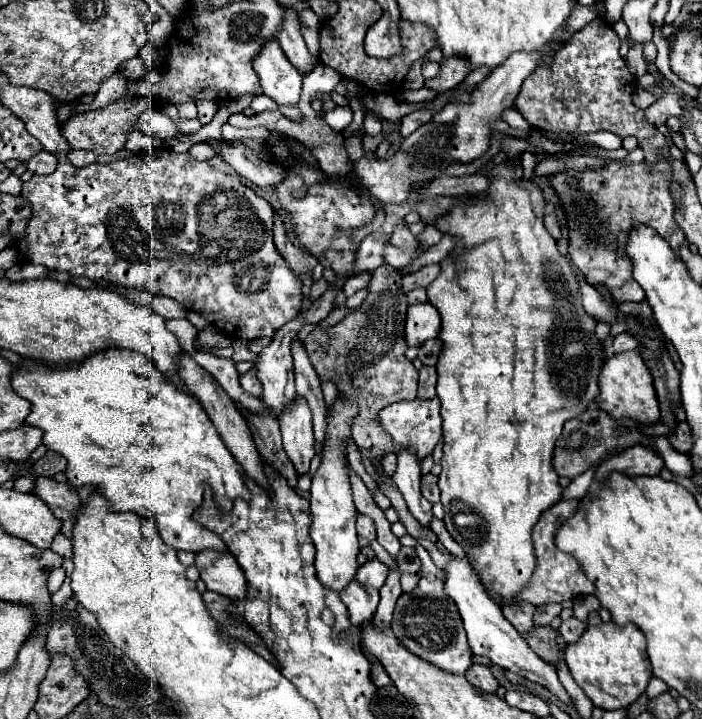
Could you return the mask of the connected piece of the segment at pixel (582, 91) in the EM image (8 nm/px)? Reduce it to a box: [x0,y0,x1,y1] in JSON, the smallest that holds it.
[515,19,669,163]

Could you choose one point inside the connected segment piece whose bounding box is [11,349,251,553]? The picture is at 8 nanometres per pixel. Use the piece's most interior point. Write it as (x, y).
(150, 449)

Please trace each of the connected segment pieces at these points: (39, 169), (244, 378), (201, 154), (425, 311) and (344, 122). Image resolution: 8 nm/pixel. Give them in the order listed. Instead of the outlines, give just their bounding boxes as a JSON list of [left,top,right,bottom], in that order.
[[27,151,57,175],[239,371,263,397],[189,143,217,161],[405,303,441,347],[325,107,353,131]]

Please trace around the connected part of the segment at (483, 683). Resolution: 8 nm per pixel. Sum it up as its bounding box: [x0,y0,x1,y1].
[465,665,499,693]

